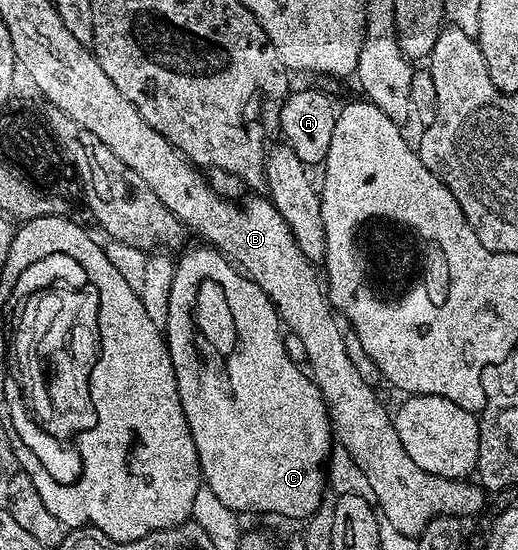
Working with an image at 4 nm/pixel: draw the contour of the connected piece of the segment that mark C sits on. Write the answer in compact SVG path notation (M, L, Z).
M200 244L197 250L187 250L179 255L181 258L175 259L174 284L170 284L170 316L162 329L168 339L170 360L174 364L174 376L178 380L178 396L182 400L182 412L186 412L186 424L190 424L190 436L194 436L194 448L198 452L203 485L208 486L210 492L214 492L214 496L218 496L218 500L222 500L222 504L226 504L226 508L230 508L237 515L281 514L284 518L307 520L326 497L326 471L334 445L332 422L328 418L328 409L322 392L286 352L285 331L266 292L262 292L262 288L258 288L258 284L254 284L247 274L226 264L219 250L204 244Z

